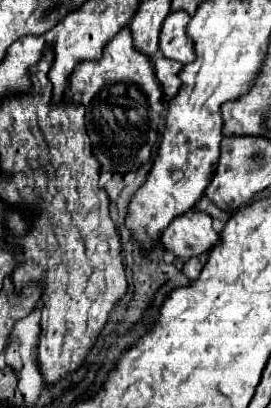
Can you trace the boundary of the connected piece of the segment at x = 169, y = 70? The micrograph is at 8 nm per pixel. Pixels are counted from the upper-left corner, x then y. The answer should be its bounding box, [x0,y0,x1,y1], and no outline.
[155,58,181,96]

